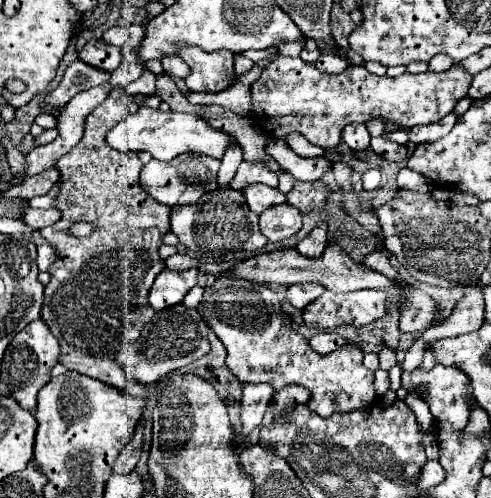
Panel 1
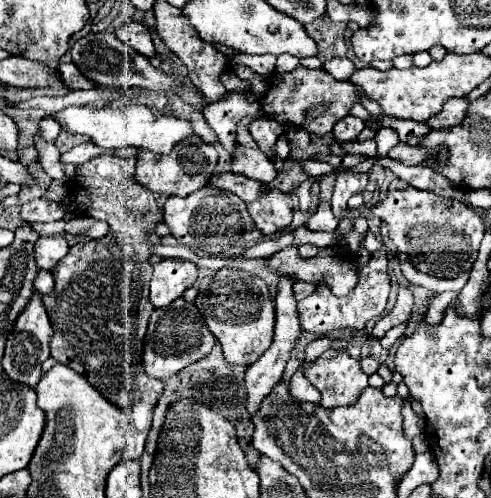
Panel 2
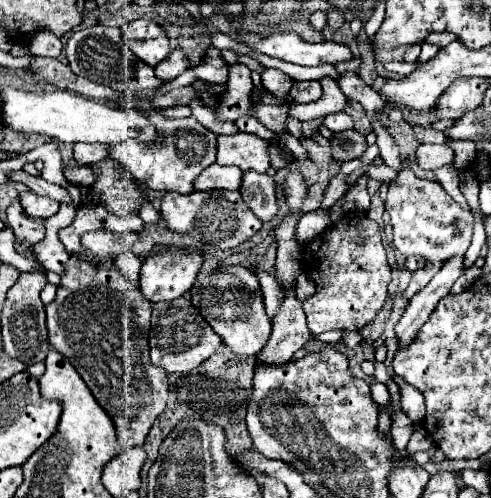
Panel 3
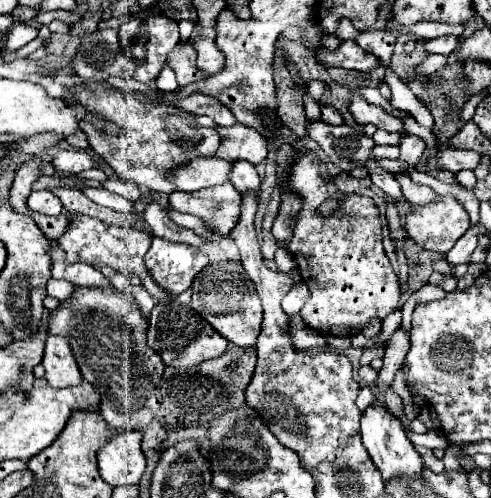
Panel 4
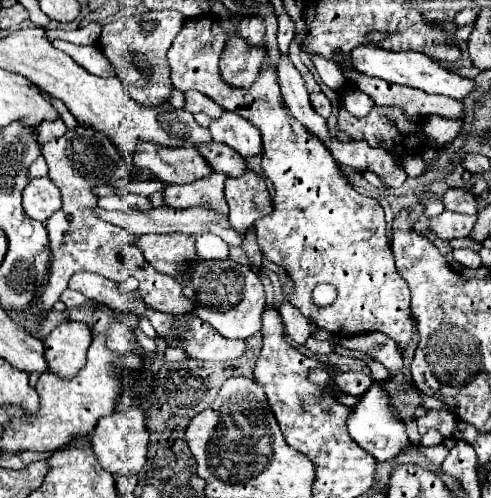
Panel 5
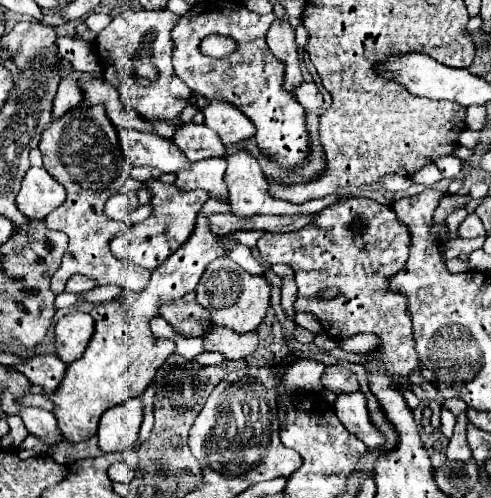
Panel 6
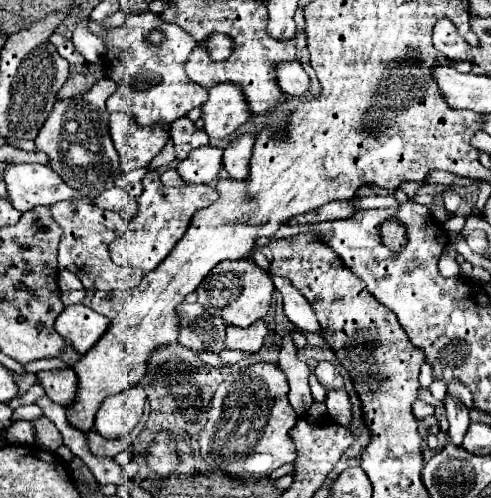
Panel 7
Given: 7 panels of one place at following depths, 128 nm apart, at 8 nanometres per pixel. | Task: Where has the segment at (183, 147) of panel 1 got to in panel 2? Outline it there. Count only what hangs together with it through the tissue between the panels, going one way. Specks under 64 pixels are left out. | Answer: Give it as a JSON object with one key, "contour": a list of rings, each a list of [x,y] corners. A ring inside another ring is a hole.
{"contour":[[[70,106],[62,112],[54,114],[54,120],[66,128],[70,134],[86,134],[94,144],[108,148],[108,150],[122,150],[122,148],[146,148],[156,154],[170,154],[170,150],[194,134],[192,126],[184,118],[166,116],[166,114],[152,114],[146,106],[126,106],[122,108],[102,108],[94,110],[88,106]]]}

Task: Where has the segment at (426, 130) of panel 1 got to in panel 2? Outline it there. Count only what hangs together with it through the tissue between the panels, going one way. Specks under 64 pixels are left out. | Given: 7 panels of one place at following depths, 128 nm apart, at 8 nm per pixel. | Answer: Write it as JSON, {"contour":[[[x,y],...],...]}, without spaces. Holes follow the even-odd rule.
{"contour":[[[460,98],[460,100],[448,100],[448,104],[444,104],[444,112],[440,112],[440,116],[434,116],[432,120],[428,120],[428,128],[430,130],[446,130],[446,128],[454,128],[462,122],[464,112],[468,108],[468,100]]]}

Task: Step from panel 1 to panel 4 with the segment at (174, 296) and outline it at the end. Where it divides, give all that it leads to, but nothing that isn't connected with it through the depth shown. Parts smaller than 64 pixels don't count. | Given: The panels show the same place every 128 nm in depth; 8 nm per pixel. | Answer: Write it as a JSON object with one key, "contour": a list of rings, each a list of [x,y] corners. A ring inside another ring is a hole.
{"contour":[[[154,238],[144,256],[144,264],[150,278],[162,290],[178,296],[190,288],[196,274],[208,264],[208,258],[200,248]]]}

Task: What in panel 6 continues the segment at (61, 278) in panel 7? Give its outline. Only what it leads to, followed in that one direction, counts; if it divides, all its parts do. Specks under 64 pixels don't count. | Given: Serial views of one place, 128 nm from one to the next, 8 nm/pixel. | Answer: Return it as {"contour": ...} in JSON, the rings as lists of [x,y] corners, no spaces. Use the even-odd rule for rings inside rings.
{"contour":[[[72,276],[66,284],[66,292],[72,292],[72,294],[84,294],[94,288],[96,288],[96,282],[88,276]]]}

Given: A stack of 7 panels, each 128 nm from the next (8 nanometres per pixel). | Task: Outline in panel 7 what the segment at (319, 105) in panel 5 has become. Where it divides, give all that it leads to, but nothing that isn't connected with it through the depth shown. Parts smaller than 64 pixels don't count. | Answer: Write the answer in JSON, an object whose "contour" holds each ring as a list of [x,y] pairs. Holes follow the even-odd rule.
{"contour":[[[284,62],[276,66],[278,84],[290,96],[304,96],[310,88],[310,76],[298,62]]]}

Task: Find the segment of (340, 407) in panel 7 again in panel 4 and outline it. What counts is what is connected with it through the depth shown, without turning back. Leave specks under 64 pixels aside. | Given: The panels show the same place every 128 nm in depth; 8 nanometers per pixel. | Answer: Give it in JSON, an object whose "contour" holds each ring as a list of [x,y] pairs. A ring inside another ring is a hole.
{"contour":[[[400,326],[394,336],[390,338],[388,346],[386,346],[386,354],[384,354],[384,366],[378,372],[378,382],[384,386],[390,386],[394,374],[400,370],[406,354],[410,348],[410,334]],[[382,404],[370,406],[364,412],[360,424],[362,424],[362,440],[364,440],[364,446],[366,446],[368,454],[372,456],[374,466],[382,474],[384,482],[390,482],[390,480],[400,478],[400,476],[420,476],[422,474],[424,462],[422,462],[420,454],[414,450],[414,446],[410,444],[410,440],[406,438],[404,430],[402,430],[402,422],[396,416],[390,416],[382,408]]]}

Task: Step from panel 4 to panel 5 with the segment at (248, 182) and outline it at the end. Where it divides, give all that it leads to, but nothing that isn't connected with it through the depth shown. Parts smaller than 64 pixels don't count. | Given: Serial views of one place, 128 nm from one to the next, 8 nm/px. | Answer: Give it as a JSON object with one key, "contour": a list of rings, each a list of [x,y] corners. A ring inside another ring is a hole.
{"contour":[[[200,144],[200,154],[212,164],[212,168],[216,172],[226,174],[228,178],[238,178],[242,174],[248,172],[246,160],[232,148],[228,148],[226,144]]]}

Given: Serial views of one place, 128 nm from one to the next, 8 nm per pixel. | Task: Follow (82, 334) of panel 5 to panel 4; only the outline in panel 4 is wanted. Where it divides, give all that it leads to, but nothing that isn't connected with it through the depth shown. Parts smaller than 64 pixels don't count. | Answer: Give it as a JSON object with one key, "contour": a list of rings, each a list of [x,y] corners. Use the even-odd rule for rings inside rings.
{"contour":[[[50,334],[46,338],[42,366],[46,368],[44,378],[52,388],[82,384],[82,376],[80,376],[80,370],[76,366],[76,360],[72,356],[72,350],[68,348],[68,342],[60,336]]]}

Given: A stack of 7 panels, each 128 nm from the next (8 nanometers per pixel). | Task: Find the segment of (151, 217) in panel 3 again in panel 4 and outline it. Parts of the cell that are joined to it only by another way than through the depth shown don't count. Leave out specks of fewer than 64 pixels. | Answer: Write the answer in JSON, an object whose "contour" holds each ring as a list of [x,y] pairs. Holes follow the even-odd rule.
{"contour":[[[108,178],[108,180],[104,180],[104,182],[102,182],[102,186],[104,186],[106,190],[112,190],[112,192],[118,192],[118,194],[122,194],[124,198],[132,200],[134,204],[142,200],[142,192],[140,192],[140,188],[138,188],[136,184],[132,184],[132,182]]]}

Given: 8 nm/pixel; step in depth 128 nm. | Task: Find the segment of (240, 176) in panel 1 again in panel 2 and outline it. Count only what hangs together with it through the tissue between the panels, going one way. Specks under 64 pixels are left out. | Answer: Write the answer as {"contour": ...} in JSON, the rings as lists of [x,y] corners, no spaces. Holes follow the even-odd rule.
{"contour":[[[242,144],[236,146],[236,156],[232,158],[232,172],[260,180],[264,184],[270,184],[276,178],[276,168],[270,158],[262,150],[252,150]]]}

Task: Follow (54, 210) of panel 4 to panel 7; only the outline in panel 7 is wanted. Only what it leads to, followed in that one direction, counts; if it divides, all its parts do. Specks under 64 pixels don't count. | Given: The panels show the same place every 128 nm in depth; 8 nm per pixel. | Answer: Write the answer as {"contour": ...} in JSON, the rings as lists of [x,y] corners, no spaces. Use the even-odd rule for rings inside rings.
{"contour":[[[14,164],[4,174],[4,180],[12,206],[20,212],[36,206],[52,206],[74,196],[74,190],[44,164]]]}

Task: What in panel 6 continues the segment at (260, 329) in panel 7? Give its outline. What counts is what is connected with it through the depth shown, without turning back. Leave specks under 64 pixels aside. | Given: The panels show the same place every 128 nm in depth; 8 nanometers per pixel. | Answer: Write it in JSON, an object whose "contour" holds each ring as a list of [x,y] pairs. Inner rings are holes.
{"contour":[[[216,326],[204,332],[202,338],[204,338],[206,352],[220,352],[226,356],[226,360],[242,360],[250,356],[258,346],[256,332],[248,332],[240,336],[228,328],[216,328]]]}

